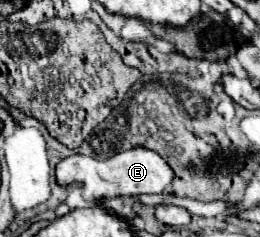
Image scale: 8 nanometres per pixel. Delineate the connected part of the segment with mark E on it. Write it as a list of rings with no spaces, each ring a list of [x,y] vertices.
[[[130,149],[124,153],[116,153],[114,157],[104,161],[96,161],[86,155],[72,155],[56,165],[56,183],[60,187],[70,187],[78,183],[86,201],[102,201],[108,197],[164,193],[172,183],[172,169],[168,169],[166,161],[150,149]]]

